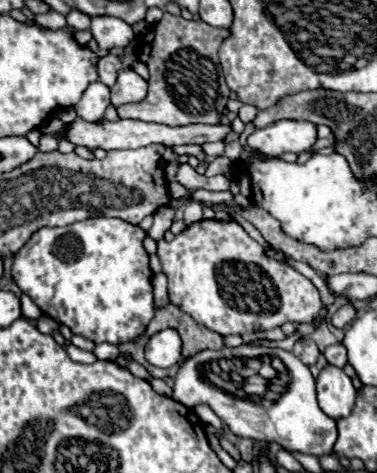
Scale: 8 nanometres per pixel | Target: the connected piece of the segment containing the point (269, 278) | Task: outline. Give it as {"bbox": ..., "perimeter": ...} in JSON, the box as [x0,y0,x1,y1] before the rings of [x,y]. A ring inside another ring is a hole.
{"bbox":[156,219,322,335],"perimeter":[[[202,219],[188,225],[174,241],[156,241],[158,259],[162,263],[162,271],[168,277],[168,295],[170,303],[188,313],[196,323],[220,333],[220,335],[244,335],[258,329],[280,327],[286,321],[294,323],[310,323],[314,315],[322,309],[320,291],[314,287],[310,279],[306,279],[296,269],[282,265],[264,255],[262,245],[258,245],[236,221],[216,221]]]}

